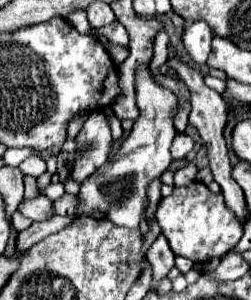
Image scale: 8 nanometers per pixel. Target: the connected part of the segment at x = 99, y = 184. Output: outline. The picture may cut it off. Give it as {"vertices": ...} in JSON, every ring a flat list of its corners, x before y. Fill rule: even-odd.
{"vertices":[[143,68,137,74,137,106,141,110,141,116,135,120,133,130,129,136,121,142,121,146,115,150,109,160,97,168,87,182,81,184,77,194,77,208,73,216,53,216,43,222,33,222,27,230,19,232,17,238,17,250,29,250,39,240,47,238,49,234,55,234,63,228,69,228,77,218,91,218,95,212,101,212,105,220,109,220,115,226,125,228,139,228,147,204,147,186,151,180,159,178,169,166,171,166,171,142,177,134,173,126,173,112,177,106,175,94,171,90,155,84,153,76]]}

